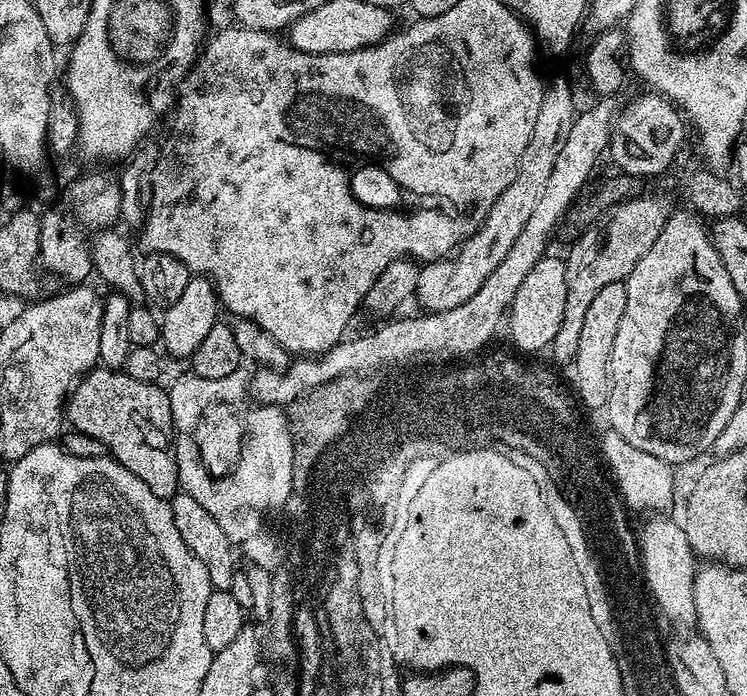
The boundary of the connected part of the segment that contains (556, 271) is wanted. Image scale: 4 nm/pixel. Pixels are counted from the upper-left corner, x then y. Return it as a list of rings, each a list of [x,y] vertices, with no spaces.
[[[545,254],[526,274],[522,286],[514,294],[510,311],[506,316],[506,328],[512,331],[512,340],[521,348],[519,351],[540,352],[551,345],[562,324],[563,311],[566,309],[566,270],[564,260],[553,254]]]

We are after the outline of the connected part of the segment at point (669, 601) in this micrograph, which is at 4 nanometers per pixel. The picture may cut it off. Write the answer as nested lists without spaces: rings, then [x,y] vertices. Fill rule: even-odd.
[[[664,514],[657,515],[655,518],[652,518],[652,521],[649,522],[648,525],[644,528],[644,533],[640,532],[638,536],[639,543],[639,554],[640,559],[642,561],[642,569],[643,569],[643,583],[646,585],[647,591],[650,593],[652,591],[652,596],[656,599],[656,604],[660,607],[660,612],[665,616],[668,620],[673,620],[676,624],[684,624],[680,626],[692,626],[696,624],[696,607],[694,606],[694,582],[696,581],[696,570],[698,567],[697,557],[694,555],[692,551],[692,547],[690,546],[690,542],[686,538],[686,534],[684,533],[683,527],[679,523],[676,524],[672,520],[667,520],[669,517]]]

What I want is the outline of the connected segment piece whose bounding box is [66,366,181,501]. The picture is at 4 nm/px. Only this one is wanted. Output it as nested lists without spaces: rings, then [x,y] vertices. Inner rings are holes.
[[[97,366],[80,377],[67,397],[66,420],[75,431],[90,434],[102,441],[108,448],[108,456],[126,466],[130,474],[142,478],[142,482],[146,482],[146,486],[150,486],[150,490],[158,494],[158,498],[171,501],[181,491],[181,486],[176,465],[170,398],[167,391],[160,387],[159,383],[138,382],[138,378],[130,378],[122,370]]]

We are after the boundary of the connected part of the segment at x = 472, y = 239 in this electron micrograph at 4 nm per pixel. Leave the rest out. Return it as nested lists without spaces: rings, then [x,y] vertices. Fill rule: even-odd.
[[[564,76],[549,83],[544,90],[542,106],[538,109],[538,118],[534,122],[534,130],[530,134],[530,142],[526,142],[526,150],[522,150],[522,158],[518,162],[518,174],[514,174],[514,182],[502,190],[498,202],[484,219],[480,229],[469,236],[451,256],[443,260],[429,260],[421,267],[418,274],[418,286],[414,297],[415,303],[420,303],[425,313],[445,312],[454,310],[454,306],[462,306],[494,274],[498,262],[510,254],[518,234],[522,234],[522,226],[526,226],[530,213],[534,210],[546,186],[546,178],[554,171],[554,161],[570,134],[570,126],[576,121],[578,107],[572,101],[572,88]]]

